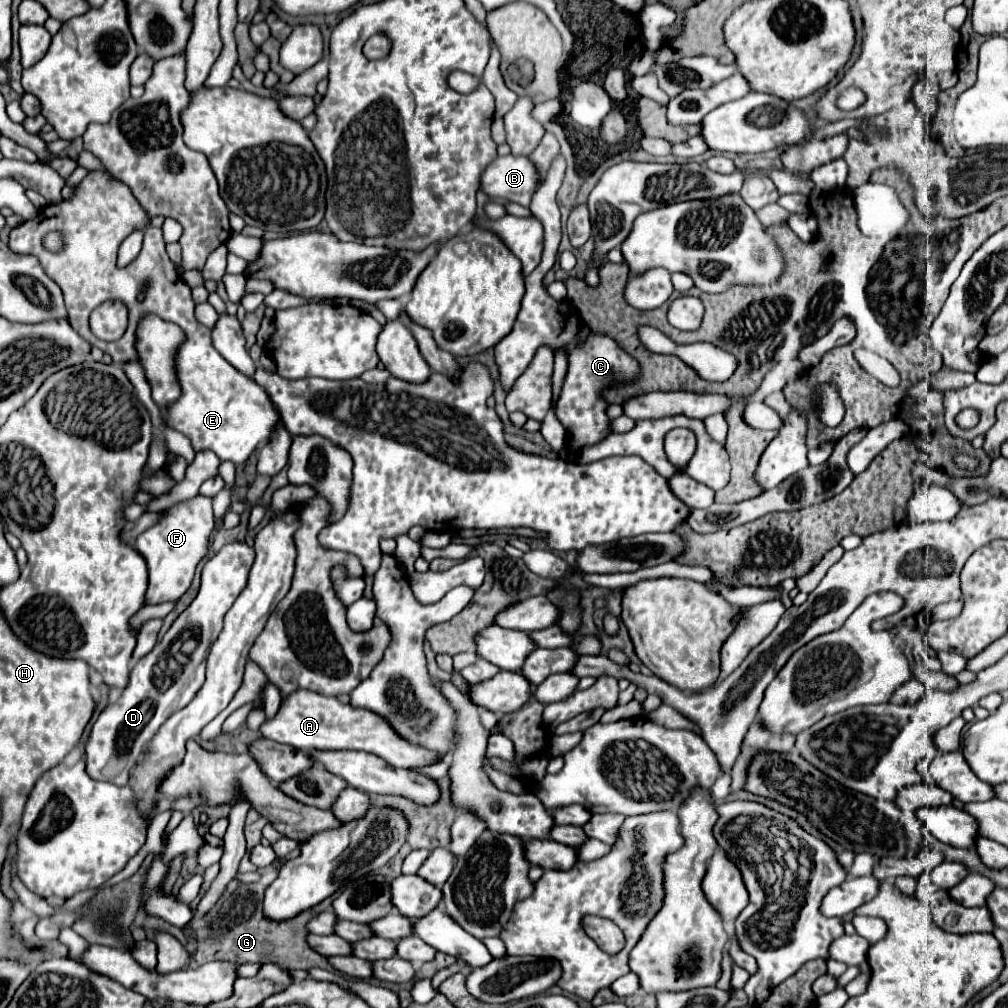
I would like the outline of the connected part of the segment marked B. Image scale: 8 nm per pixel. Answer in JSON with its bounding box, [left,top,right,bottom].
[481,157,539,207]

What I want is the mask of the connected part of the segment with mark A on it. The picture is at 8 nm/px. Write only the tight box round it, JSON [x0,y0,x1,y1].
[259,689,437,767]

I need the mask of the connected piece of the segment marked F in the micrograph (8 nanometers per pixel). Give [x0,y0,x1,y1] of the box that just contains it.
[135,495,215,605]

